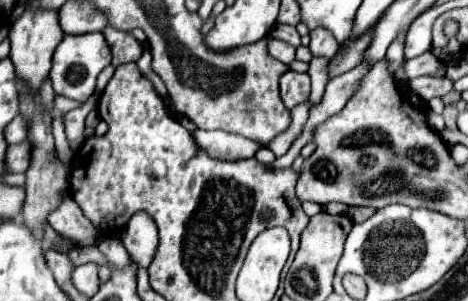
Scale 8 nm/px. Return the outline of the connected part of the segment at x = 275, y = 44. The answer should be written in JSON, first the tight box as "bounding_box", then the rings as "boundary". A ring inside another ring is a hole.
{"bounding_box":[268,38,296,64],"boundary":[[[272,38],[268,44],[268,51],[271,56],[285,64],[290,64],[295,60],[296,48],[286,44],[286,42],[282,42],[282,40]]]}

